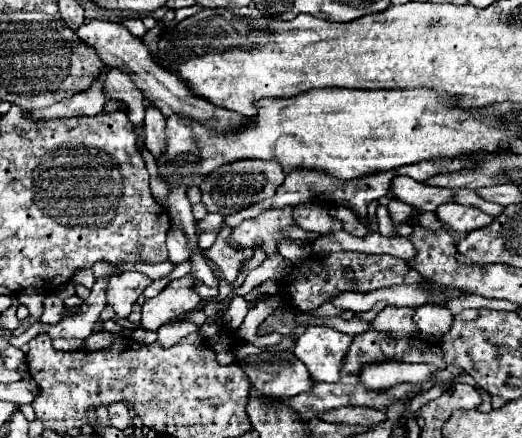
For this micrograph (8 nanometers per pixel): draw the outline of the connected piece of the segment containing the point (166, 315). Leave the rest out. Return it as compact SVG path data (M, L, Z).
M186 275L182 279L168 283L156 297L146 299L142 305L140 329L158 331L158 327L168 323L172 317L192 311L202 301L194 291L190 291L192 283L194 279Z

